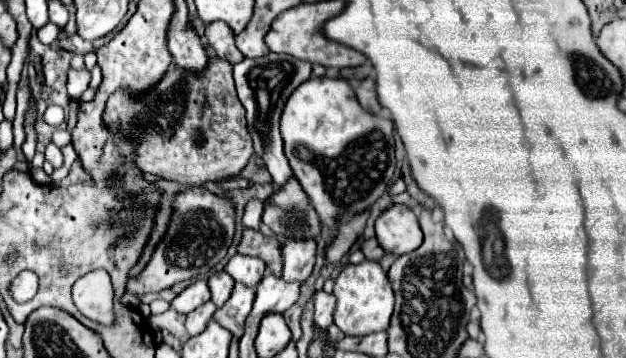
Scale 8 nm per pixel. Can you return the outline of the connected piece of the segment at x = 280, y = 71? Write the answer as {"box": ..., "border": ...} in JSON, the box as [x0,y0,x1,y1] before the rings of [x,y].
{"box":[234,53,310,185],"border":[[[268,53],[264,57],[256,59],[244,59],[234,65],[234,81],[236,81],[236,91],[238,99],[246,109],[246,119],[248,119],[248,131],[254,139],[254,151],[258,157],[262,157],[264,165],[268,167],[272,181],[276,185],[284,185],[288,177],[292,175],[292,169],[288,165],[288,159],[282,149],[282,137],[278,129],[278,121],[282,115],[282,109],[286,105],[286,99],[292,95],[292,91],[310,79],[310,63],[296,59],[292,55],[284,53]]]}

